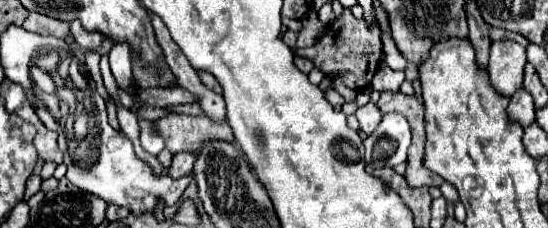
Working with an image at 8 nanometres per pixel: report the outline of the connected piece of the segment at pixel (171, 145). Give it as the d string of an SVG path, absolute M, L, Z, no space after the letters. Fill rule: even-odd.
M170 113L154 121L154 131L164 139L166 149L172 155L176 155L178 151L198 151L198 147L202 147L202 143L208 139L224 139L234 143L234 135L228 123L210 123L210 119L206 119L204 115L190 117Z

